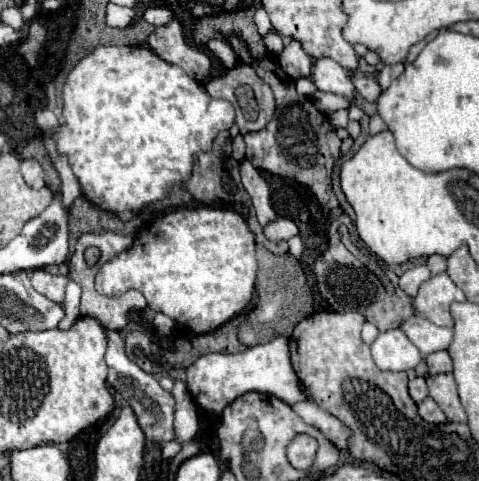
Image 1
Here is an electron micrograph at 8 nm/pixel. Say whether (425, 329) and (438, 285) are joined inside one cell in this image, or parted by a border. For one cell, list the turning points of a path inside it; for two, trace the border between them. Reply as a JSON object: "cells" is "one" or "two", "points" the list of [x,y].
{"cells":"two","points":[[416,313],[421,314],[421,316],[424,316],[425,318],[428,318],[429,320],[431,320],[431,322],[437,324],[437,326],[453,329]]}

